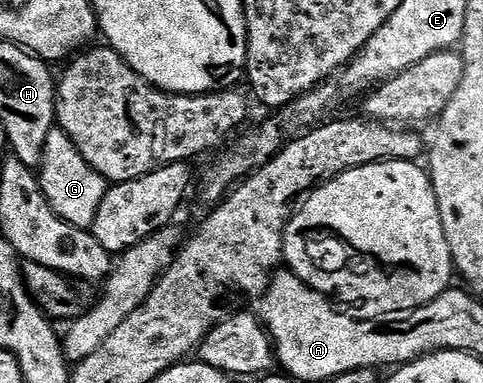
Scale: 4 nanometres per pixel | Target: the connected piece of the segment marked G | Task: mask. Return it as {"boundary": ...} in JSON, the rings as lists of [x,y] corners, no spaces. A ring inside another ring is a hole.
{"boundary":[[[56,127],[49,131],[49,139],[45,139],[43,154],[37,166],[37,176],[39,189],[56,215],[73,227],[90,230],[93,219],[97,217],[97,207],[101,207],[101,199],[105,199],[109,183],[100,173],[93,171],[89,163],[85,163],[81,151],[77,151],[73,139],[69,139],[63,129]]]}

